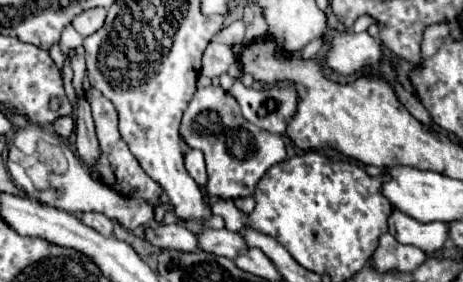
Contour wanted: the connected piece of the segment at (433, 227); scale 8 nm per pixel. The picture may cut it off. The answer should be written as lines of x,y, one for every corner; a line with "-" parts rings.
393,210
389,218
389,232
393,234
395,228
395,240
399,244
411,244
421,248
427,254
433,254
443,248
447,240
447,226
443,222
419,222
399,210

